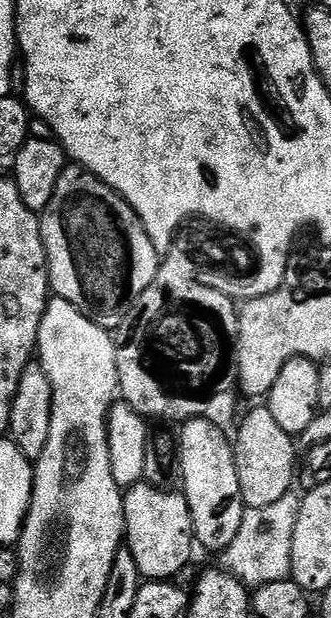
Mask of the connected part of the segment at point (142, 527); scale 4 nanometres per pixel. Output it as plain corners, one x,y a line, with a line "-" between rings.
143,481
123,494
122,504
126,518
124,543
129,547
143,580
173,580
185,566
192,563
190,554
196,548
196,540
192,513
185,495
174,489
153,487

